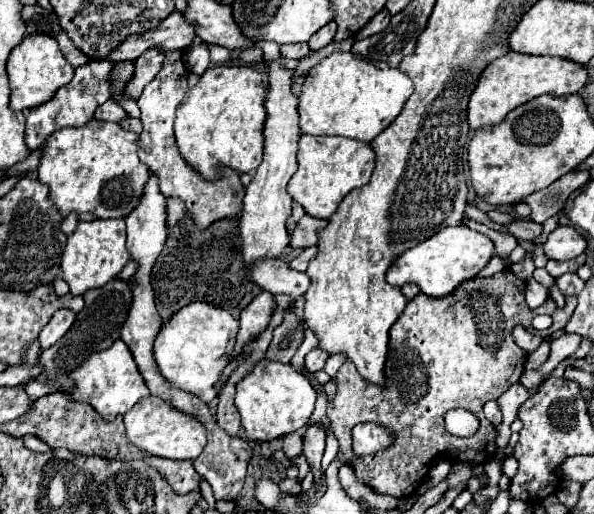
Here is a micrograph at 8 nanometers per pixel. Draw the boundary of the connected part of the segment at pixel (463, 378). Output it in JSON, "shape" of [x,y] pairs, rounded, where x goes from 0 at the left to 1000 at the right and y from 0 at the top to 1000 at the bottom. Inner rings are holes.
{"shape":[[[843,527],[827,539],[796,539],[783,551],[776,551],[756,578],[742,582],[726,582],[705,570],[699,582],[692,582],[675,609],[675,617],[665,625],[658,636],[658,663],[655,663],[655,695],[648,710],[648,730],[652,745],[648,753],[631,753],[618,741],[608,737],[601,726],[598,710],[591,702],[581,702],[574,718],[564,730],[567,741],[567,761],[561,776],[551,784],[551,815],[561,846],[571,858],[571,885],[581,889],[581,881],[591,881],[591,839],[601,823],[635,823],[648,831],[655,842],[665,846],[665,858],[658,870],[648,877],[635,877],[628,885],[608,885],[591,897],[591,909],[598,916],[598,928],[604,940],[614,947],[625,947],[631,959],[648,959],[662,967],[689,967],[695,955],[705,951],[709,936],[722,920],[722,901],[736,885],[759,885],[766,897],[786,897],[796,905],[820,901],[823,893],[833,889],[833,831],[816,815],[813,807],[813,788],[823,776],[837,776],[847,761],[854,761],[864,745],[874,741],[880,726],[880,706],[884,706],[884,683],[867,671],[860,656],[860,640],[867,632],[880,632],[896,650],[919,658],[928,654],[931,644],[938,644],[944,632],[955,632],[968,593],[971,578],[955,578],[951,601],[938,601],[934,586],[924,582],[918,586],[914,597],[904,605],[891,601],[884,593],[884,547],[870,543],[864,527]],[[921,609],[931,617],[931,632],[918,644],[897,640],[894,625],[901,613]],[[759,796],[786,796],[806,815],[806,835],[793,850],[766,850],[749,835],[749,804]]]}

